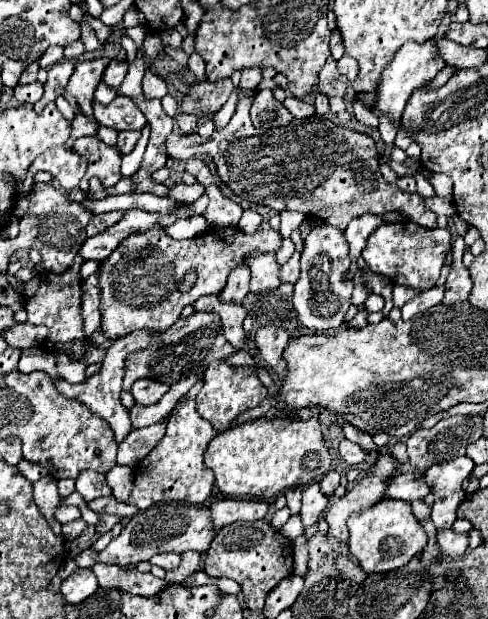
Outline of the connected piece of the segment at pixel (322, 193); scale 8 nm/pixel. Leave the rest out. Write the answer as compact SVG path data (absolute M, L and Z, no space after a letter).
M245 92L243 98L237 104L237 110L227 124L227 128L213 132L211 138L201 138L199 134L179 134L173 132L167 138L167 152L171 158L179 160L189 160L195 156L195 152L211 156L213 164L217 166L217 172L221 180L241 198L269 206L277 212L283 210L297 210L303 212L305 216L315 216L323 220L325 224L337 226L341 230L347 228L347 224L361 216L361 214L387 214L393 210L405 212L407 218L423 228L437 228L437 216L431 210L423 210L423 196L421 194L407 194L399 190L397 186L391 186L385 182L385 178L379 172L379 152L373 142L373 138L359 134L355 130L345 130L341 126L335 126L331 120L323 116L309 116L303 120L293 120L295 124L289 124L287 128L279 130L257 130L251 124L247 102L253 102L255 94Z

